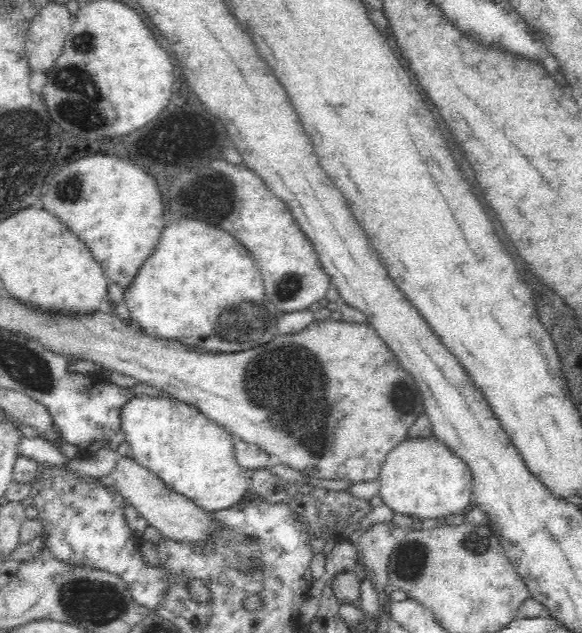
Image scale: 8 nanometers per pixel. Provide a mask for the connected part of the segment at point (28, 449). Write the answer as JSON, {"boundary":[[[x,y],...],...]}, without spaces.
{"boundary":[[[21,433],[16,439],[16,453],[18,456],[29,457],[37,463],[49,461],[52,465],[60,467],[68,466],[72,460],[75,460],[67,453],[61,453],[56,446],[42,437],[25,437]]]}

